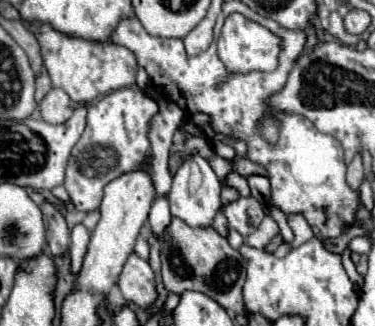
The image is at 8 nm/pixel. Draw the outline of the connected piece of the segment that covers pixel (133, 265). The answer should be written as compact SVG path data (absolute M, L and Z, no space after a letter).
M137 254L129 256L119 276L119 288L125 300L141 306L143 310L151 308L159 296L155 288L155 274L151 266L145 260L141 260Z

